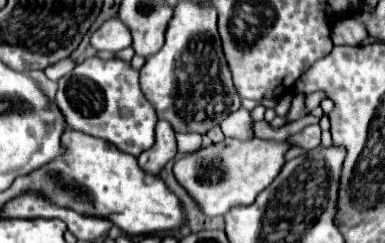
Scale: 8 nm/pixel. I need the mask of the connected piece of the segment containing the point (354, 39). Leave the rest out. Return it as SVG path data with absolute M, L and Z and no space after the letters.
M344 17L332 27L334 45L360 45L366 37L368 31L356 17Z

